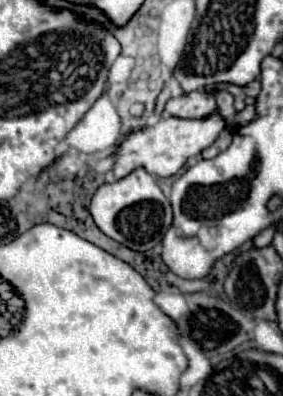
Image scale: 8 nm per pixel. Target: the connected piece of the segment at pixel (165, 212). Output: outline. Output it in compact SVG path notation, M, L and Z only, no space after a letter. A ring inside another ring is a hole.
M143 168L133 170L129 176L115 180L111 184L99 186L95 192L89 212L97 224L97 228L113 238L115 242L135 250L135 252L147 252L153 250L165 236L167 228L171 226L171 204L163 196L161 188L157 186L155 178L145 172Z

